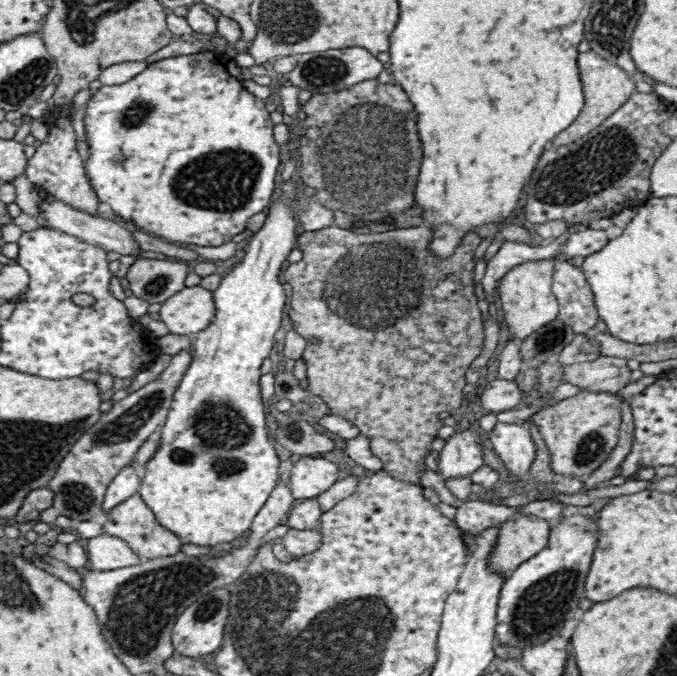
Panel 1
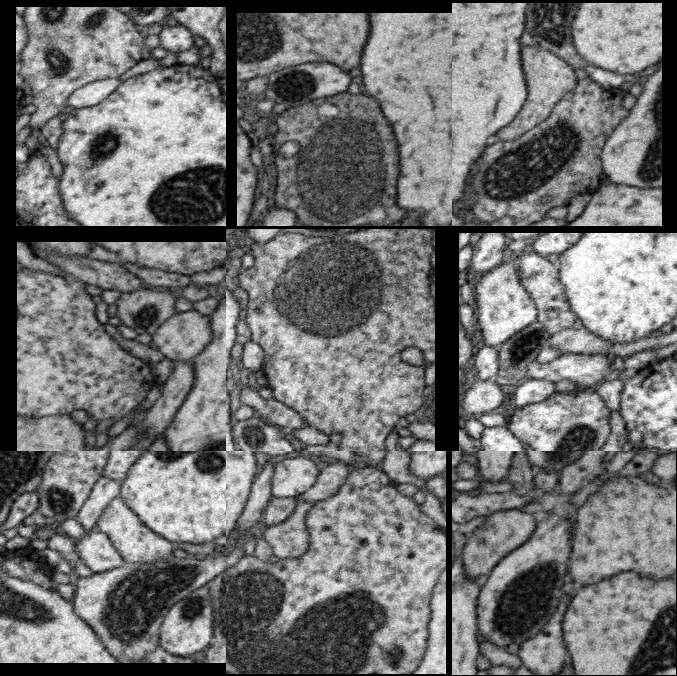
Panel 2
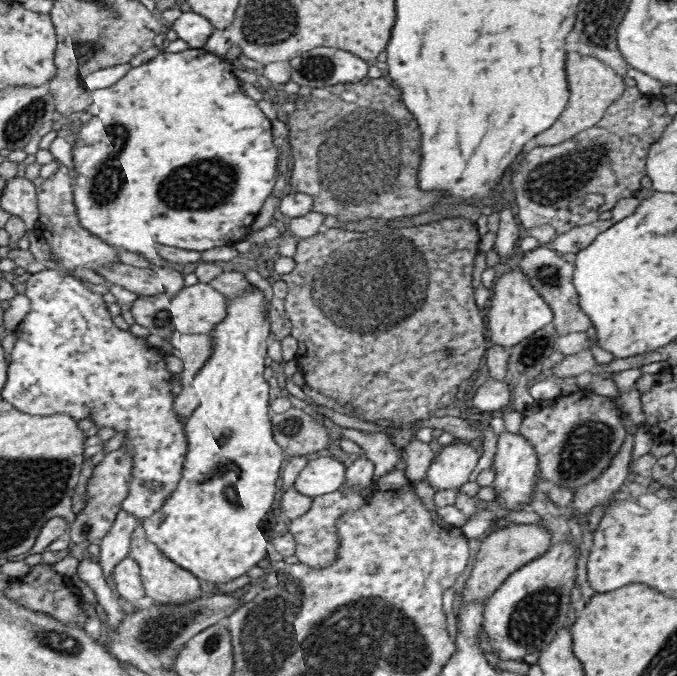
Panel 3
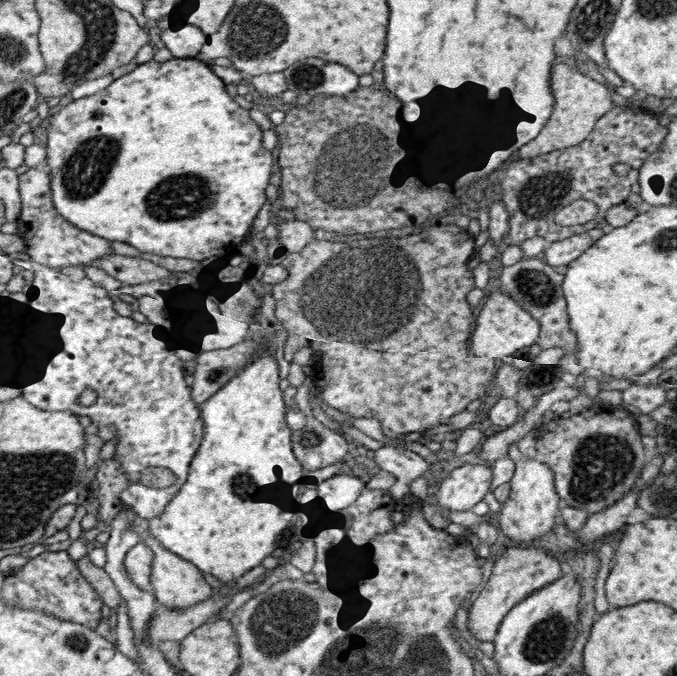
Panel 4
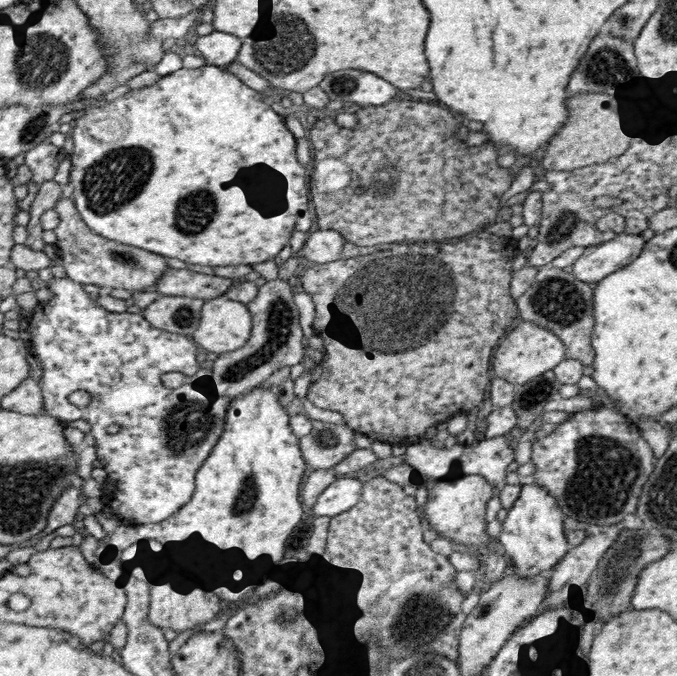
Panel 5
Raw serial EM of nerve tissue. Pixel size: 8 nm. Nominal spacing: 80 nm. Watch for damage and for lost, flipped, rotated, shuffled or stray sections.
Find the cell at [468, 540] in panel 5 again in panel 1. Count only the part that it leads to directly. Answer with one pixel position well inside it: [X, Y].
[462, 456]

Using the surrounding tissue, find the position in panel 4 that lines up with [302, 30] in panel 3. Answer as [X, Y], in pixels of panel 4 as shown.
[293, 39]

